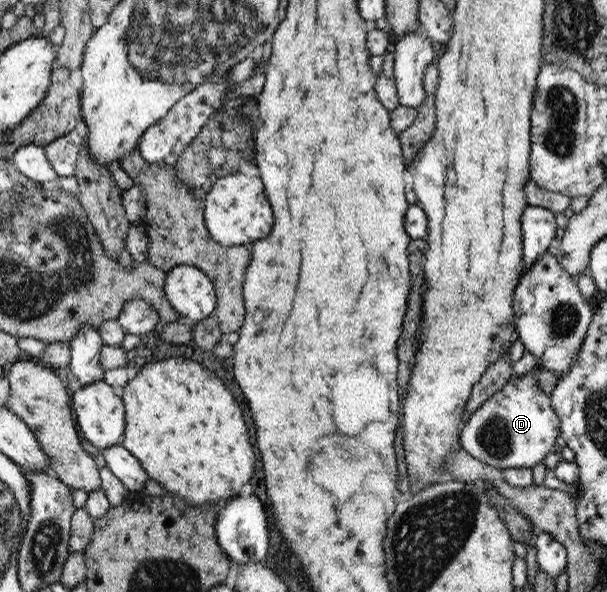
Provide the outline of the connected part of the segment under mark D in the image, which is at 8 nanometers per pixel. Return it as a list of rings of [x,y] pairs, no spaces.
[[[537,369],[526,375],[515,375],[509,378],[507,385],[497,394],[493,394],[461,427],[460,443],[462,449],[482,463],[497,469],[534,468],[545,459],[545,455],[553,449],[557,433],[559,433],[559,415],[549,401],[549,396],[539,387]]]

